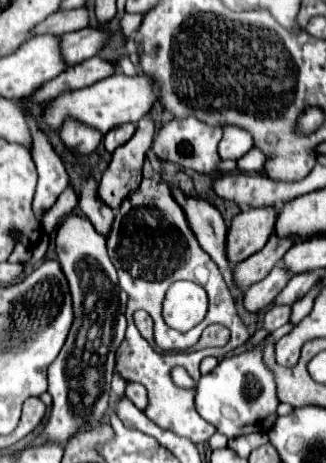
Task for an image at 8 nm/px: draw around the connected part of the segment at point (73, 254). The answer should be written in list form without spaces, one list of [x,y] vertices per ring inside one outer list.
[[[68,215],[58,227],[56,233],[56,251],[58,251],[58,261],[62,265],[62,271],[68,279],[70,291],[72,291],[72,305],[74,305],[74,323],[68,333],[68,339],[56,357],[56,361],[48,367],[48,393],[52,395],[52,415],[46,423],[44,433],[34,441],[34,445],[42,445],[46,441],[56,441],[56,443],[66,443],[68,437],[72,437],[76,431],[86,421],[100,421],[102,415],[108,409],[110,401],[110,377],[114,371],[114,359],[116,359],[116,349],[124,339],[126,331],[126,293],[118,287],[116,279],[116,269],[108,259],[106,253],[106,237],[98,235],[92,223],[84,215]]]

